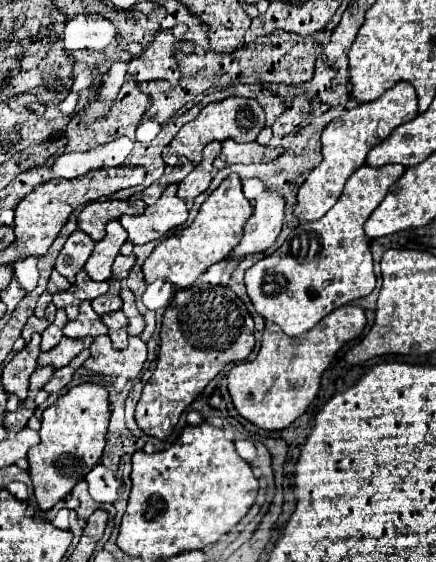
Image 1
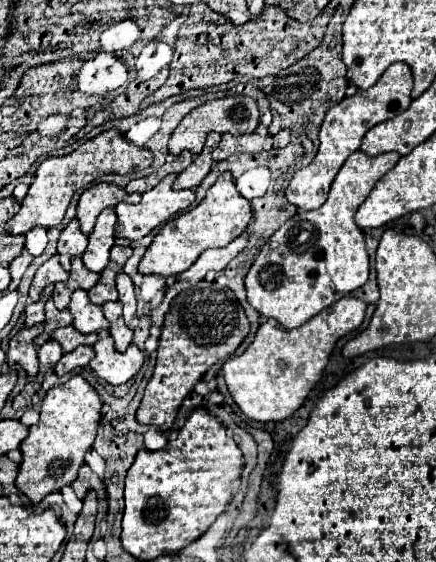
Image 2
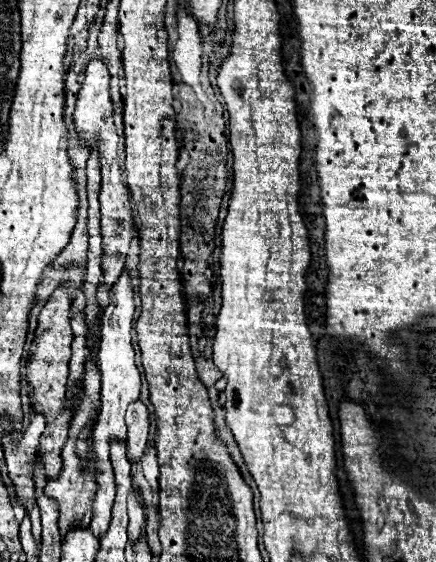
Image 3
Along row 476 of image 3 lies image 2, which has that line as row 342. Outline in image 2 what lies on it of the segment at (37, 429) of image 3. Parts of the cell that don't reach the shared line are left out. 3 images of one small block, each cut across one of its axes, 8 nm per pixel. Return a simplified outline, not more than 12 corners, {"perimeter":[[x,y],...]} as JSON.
{"perimeter":[[38,326],[22,328],[6,354],[8,366],[22,366],[28,376],[38,372],[34,338]]}

